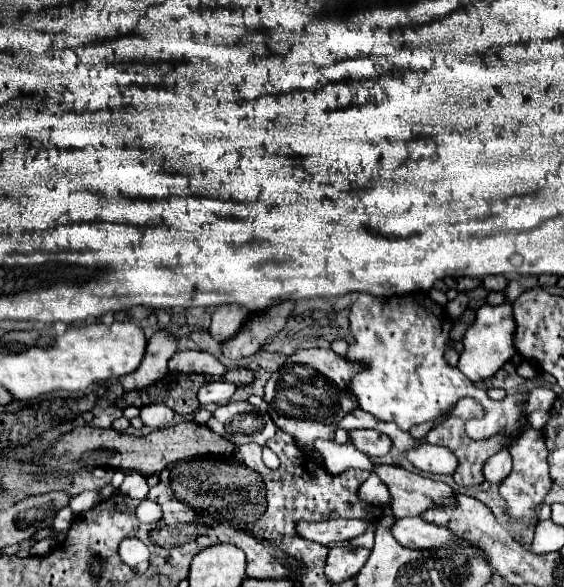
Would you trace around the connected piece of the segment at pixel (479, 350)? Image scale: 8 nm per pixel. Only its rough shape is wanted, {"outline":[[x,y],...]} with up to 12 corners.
{"outline":[[482,305],[458,369],[474,383],[512,359],[512,305]]}

